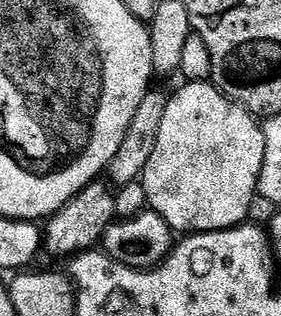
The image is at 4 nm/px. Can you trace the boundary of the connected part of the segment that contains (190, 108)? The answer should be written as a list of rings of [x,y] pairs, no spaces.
[[[211,81],[188,82],[168,99],[162,128],[158,128],[158,144],[154,144],[154,156],[150,156],[150,164],[146,164],[142,175],[148,205],[176,232],[207,234],[209,230],[228,230],[241,225],[248,217],[252,199],[258,194],[265,152],[264,131],[251,112],[231,102]]]

